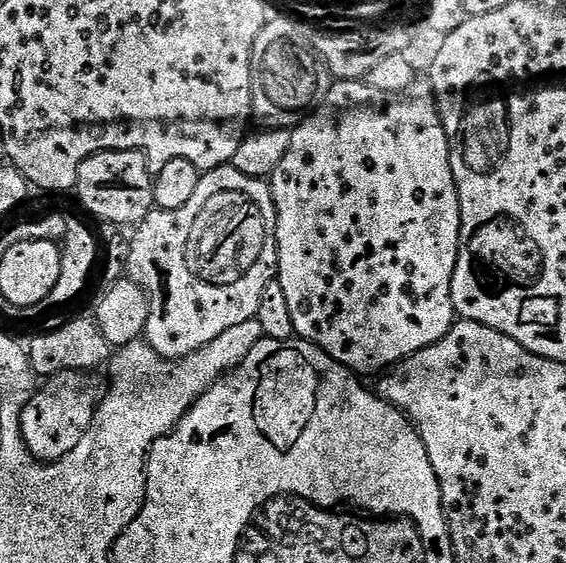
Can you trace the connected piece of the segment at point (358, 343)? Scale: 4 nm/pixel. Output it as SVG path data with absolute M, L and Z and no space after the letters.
M365 80L338 81L324 93L324 100L307 116L301 125L295 125L288 143L288 155L276 167L268 184L274 196L278 216L276 239L278 240L278 276L284 296L288 298L288 312L292 314L295 334L301 340L310 341L323 349L328 356L359 375L369 369L389 370L416 351L444 339L456 320L452 303L452 279L458 262L460 239L460 203L456 183L450 166L449 140L442 125L438 104L429 88L415 88L404 93L389 93L367 85Z

